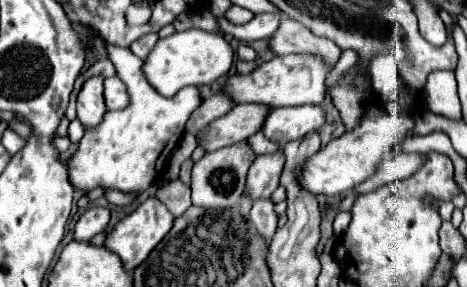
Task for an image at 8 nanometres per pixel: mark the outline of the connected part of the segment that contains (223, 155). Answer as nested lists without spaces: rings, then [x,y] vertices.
[[[246,141],[236,143],[232,147],[222,147],[218,151],[206,153],[200,161],[194,163],[192,167],[192,203],[208,209],[218,209],[218,207],[234,207],[240,203],[240,197],[244,193],[244,183],[246,183],[246,173],[254,161],[252,149],[246,145]]]

